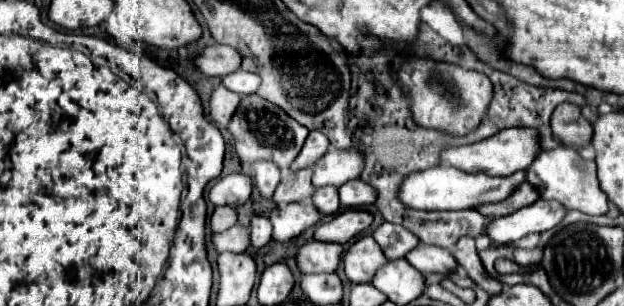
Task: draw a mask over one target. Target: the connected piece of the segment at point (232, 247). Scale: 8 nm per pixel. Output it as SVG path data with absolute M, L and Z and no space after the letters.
M235 224L233 228L229 228L225 232L213 234L211 242L213 242L217 254L221 254L221 252L243 252L249 246L249 230Z

